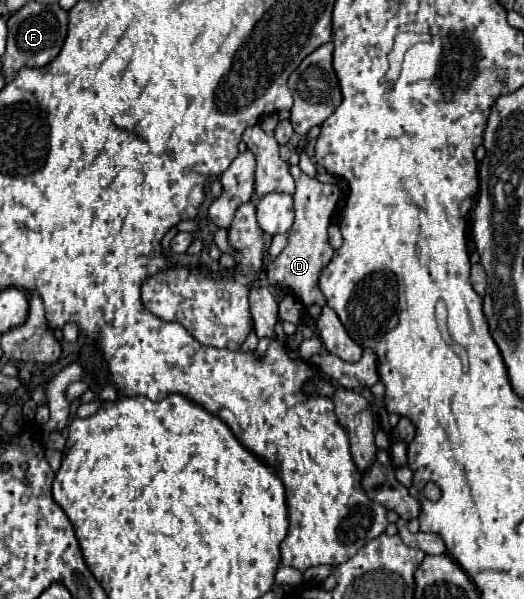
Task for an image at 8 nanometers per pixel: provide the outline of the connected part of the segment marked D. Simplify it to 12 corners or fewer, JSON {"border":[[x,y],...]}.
{"border":[[297,165],[289,243],[265,267],[305,307],[325,305],[319,289],[337,185]]}

